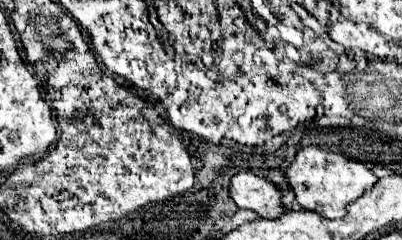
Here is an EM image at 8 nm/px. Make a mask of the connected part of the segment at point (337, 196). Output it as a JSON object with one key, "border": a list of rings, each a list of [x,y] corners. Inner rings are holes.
{"border":[[[306,146],[296,152],[292,164],[286,168],[286,178],[298,204],[306,210],[322,214],[324,218],[342,218],[348,212],[346,206],[370,190],[378,180],[362,162],[350,160],[344,154],[322,150],[320,146]]]}

